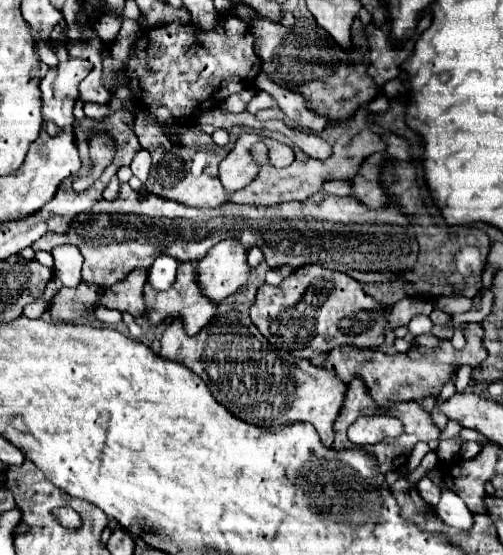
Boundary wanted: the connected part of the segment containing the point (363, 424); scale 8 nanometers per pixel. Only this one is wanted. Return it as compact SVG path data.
M368 415L354 421L350 427L350 441L358 447L368 447L380 443L386 437L400 437L404 433L404 425L392 415Z

